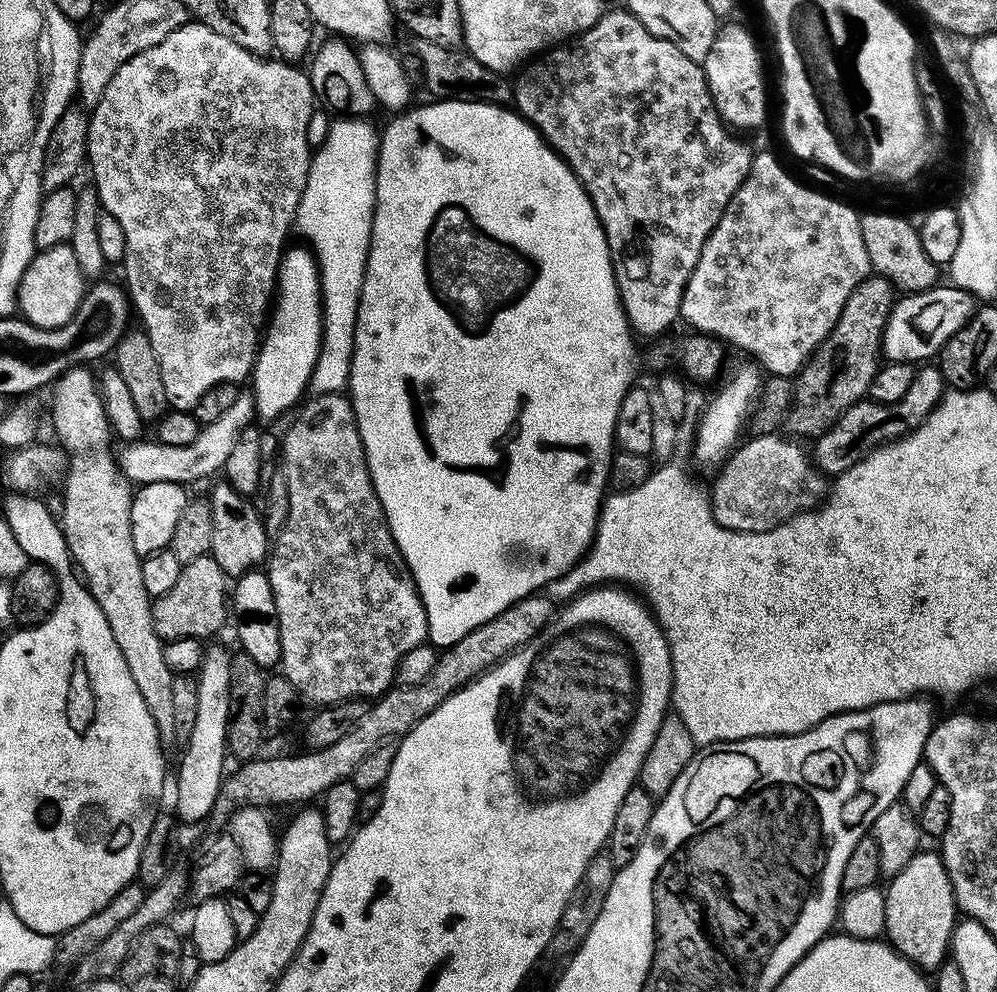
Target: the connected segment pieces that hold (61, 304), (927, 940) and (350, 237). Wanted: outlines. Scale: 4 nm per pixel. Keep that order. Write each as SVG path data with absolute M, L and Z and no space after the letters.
M71 243L41 248L32 257L30 266L26 266L26 274L22 274L22 282L16 287L16 307L19 315L29 320L35 328L61 328L66 322L70 322L80 309L85 291L86 277L82 266L78 266L78 258L74 255Z
M921 850L897 876L887 881L886 926L884 936L900 955L921 970L936 968L950 952L952 931L958 923L958 909L946 866L940 860L939 851Z
M333 119L326 142L315 149L306 190L294 221L295 231L300 231L308 239L307 247L314 253L320 274L320 353L308 379L309 389L318 396L343 393L347 389L354 354L358 302L366 274L372 219L376 213L376 154L380 150L378 128L364 120L367 119Z

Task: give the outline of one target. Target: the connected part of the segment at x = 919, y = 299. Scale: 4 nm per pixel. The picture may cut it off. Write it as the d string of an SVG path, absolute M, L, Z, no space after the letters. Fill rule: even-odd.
M944 283L934 288L927 288L924 292L901 295L893 303L880 339L885 361L902 362L913 366L931 361L928 359L931 356L932 359L939 357L942 346L946 346L946 342L950 342L950 338L954 338L954 334L958 334L958 330L962 330L966 322L970 322L978 307L976 297L951 283Z

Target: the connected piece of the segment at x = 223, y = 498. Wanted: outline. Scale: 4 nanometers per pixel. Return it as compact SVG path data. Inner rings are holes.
M219 482L212 488L210 503L214 518L211 556L218 566L222 566L224 575L235 578L259 569L270 555L270 537L263 526L261 509L247 496L238 494L234 486Z

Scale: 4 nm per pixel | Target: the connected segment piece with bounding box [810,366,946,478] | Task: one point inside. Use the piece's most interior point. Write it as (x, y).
(866, 425)

